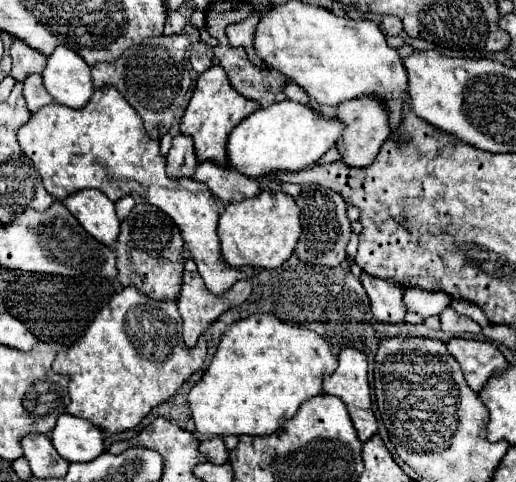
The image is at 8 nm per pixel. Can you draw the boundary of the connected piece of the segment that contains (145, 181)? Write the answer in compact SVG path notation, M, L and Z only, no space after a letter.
M112 86L96 88L90 102L80 110L60 106L60 104L50 104L50 106L40 108L18 130L18 144L20 144L22 152L38 168L46 190L58 200L70 196L72 192L84 190L84 188L98 188L104 194L108 194L112 202L118 202L122 196L128 196L128 194L140 194L148 204L166 212L176 222L176 226L180 228L180 234L186 242L186 248L190 250L194 262L198 264L198 272L204 278L204 284L212 294L220 296L236 280L250 276L250 272L240 272L238 268L232 268L222 258L220 240L218 240L218 234L216 234L218 206L214 202L212 192L206 188L206 184L202 184L194 178L170 178L166 174L166 156L160 154L160 140L152 140L148 136L148 132L144 132L144 124L142 124L140 116L120 96L120 92L116 92L116 88L112 88Z

